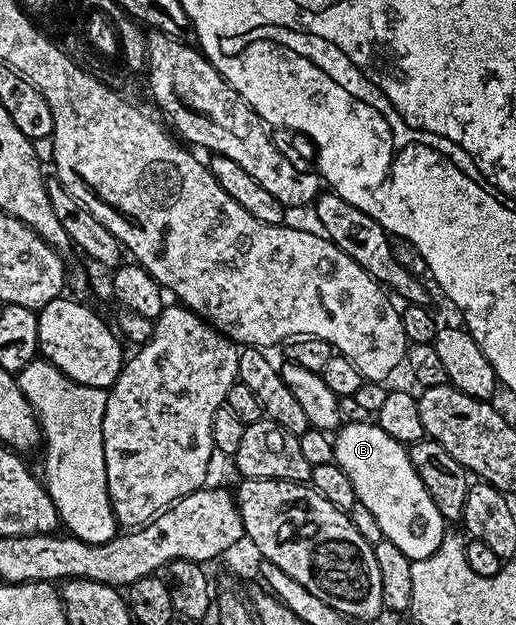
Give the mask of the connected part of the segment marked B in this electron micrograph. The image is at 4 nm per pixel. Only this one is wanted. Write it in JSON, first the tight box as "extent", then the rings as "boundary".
{"extent":[334,422,446,561],"boundary":[[[344,422],[334,436],[334,463],[346,470],[359,507],[364,507],[376,519],[383,539],[394,542],[394,546],[413,561],[430,558],[430,554],[438,550],[446,535],[446,521],[438,506],[434,506],[434,498],[426,494],[426,486],[422,486],[422,478],[418,478],[403,443],[376,422]]]}

